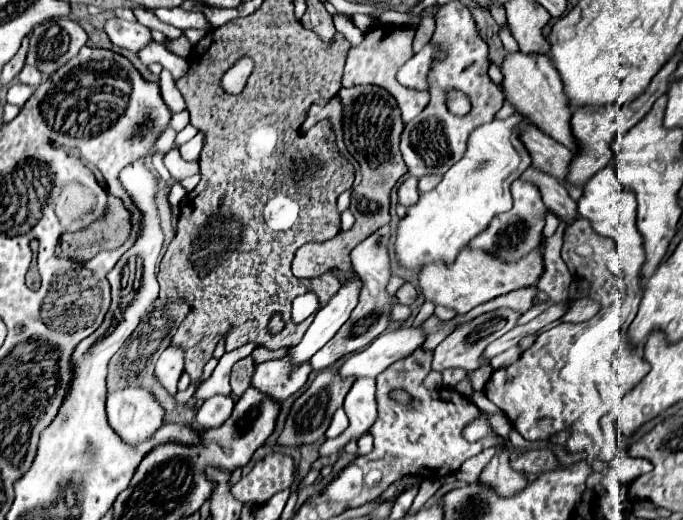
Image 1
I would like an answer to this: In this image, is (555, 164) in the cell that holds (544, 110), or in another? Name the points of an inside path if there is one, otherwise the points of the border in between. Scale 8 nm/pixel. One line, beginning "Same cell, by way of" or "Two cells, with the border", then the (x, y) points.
Two cells, with the border (525, 120), (528, 120), (533, 126), (538, 127), (540, 131), (548, 135), (549, 138), (561, 143), (575, 154)

